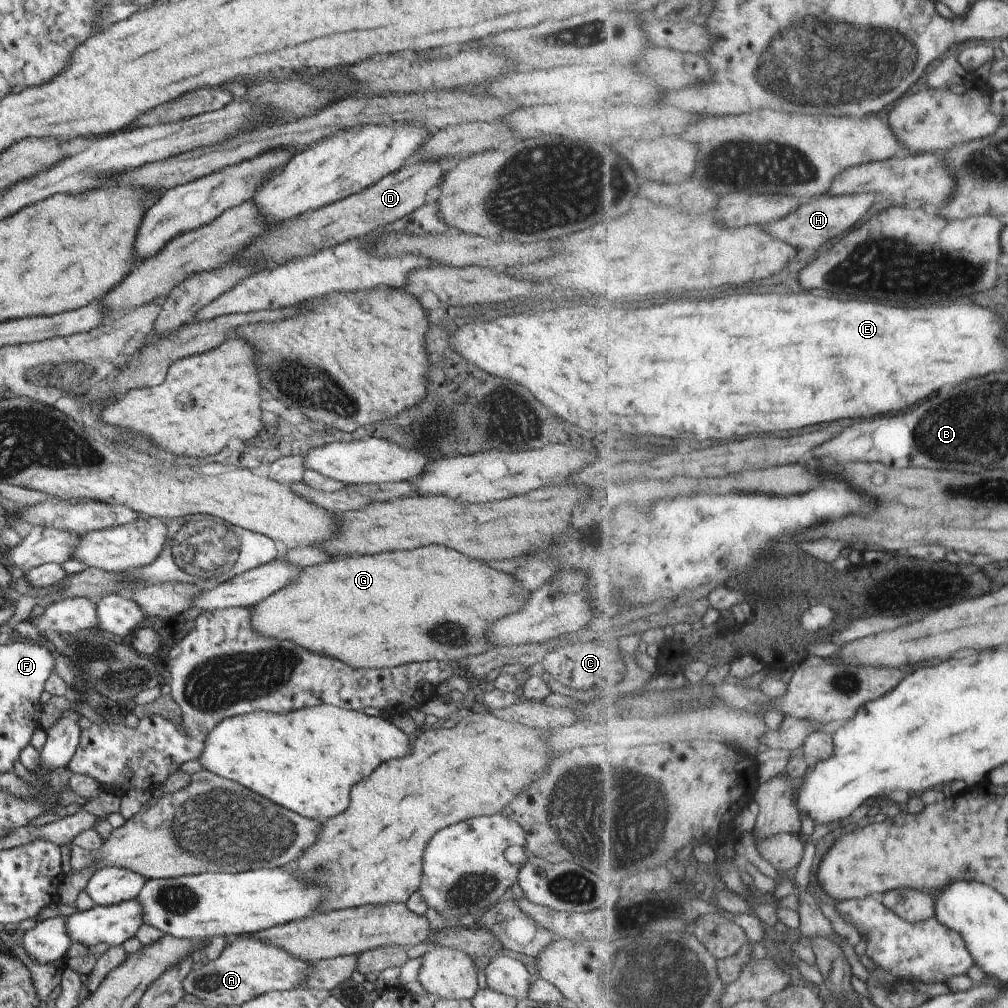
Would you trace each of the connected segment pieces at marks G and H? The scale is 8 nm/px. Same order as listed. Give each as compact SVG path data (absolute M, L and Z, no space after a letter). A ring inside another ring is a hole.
M437 545L419 546L414 550L405 551L384 551L371 555L352 555L351 557L341 557L334 560L327 560L315 566L305 566L300 568L299 574L295 576L295 580L291 580L287 586L279 588L270 596L267 596L261 602L251 606L251 616L249 616L249 624L251 630L255 632L255 636L263 636L263 638L273 638L277 642L291 642L297 648L305 648L307 652L315 652L319 656L327 656L331 660L339 660L349 668L365 669L383 669L392 668L400 665L421 663L431 660L450 661L452 659L460 659L468 655L477 655L490 649L489 644L485 642L483 630L501 618L507 616L511 612L521 610L529 598L529 592L523 592L519 582L515 582L509 574L505 572L497 572L493 568L489 568L485 562L477 562L477 560L469 560L465 556L457 554L447 548Z
M861 193L858 195L841 195L832 197L819 195L805 200L796 211L789 212L783 218L774 220L765 226L765 230L776 239L782 240L796 248L800 253L807 254L807 250L815 250L823 246L823 242L829 242L843 232L861 224L863 216L869 212L873 203L877 202L877 195L873 193Z

